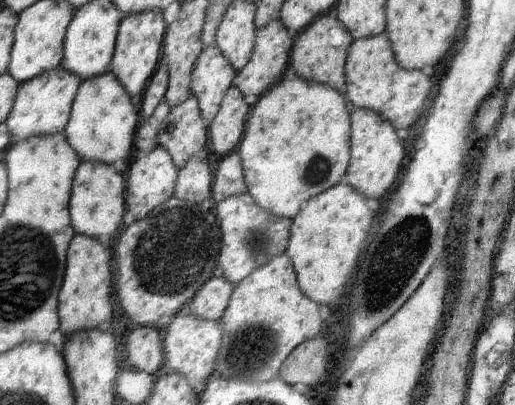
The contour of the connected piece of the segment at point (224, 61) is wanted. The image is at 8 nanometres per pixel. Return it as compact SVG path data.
M217 44L204 48L192 76L190 90L200 103L203 117L209 124L222 109L227 92L238 73Z

